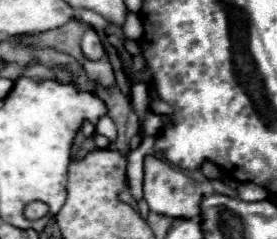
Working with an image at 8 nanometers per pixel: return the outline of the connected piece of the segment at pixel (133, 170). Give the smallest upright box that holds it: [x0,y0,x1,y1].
[127,146,145,200]

